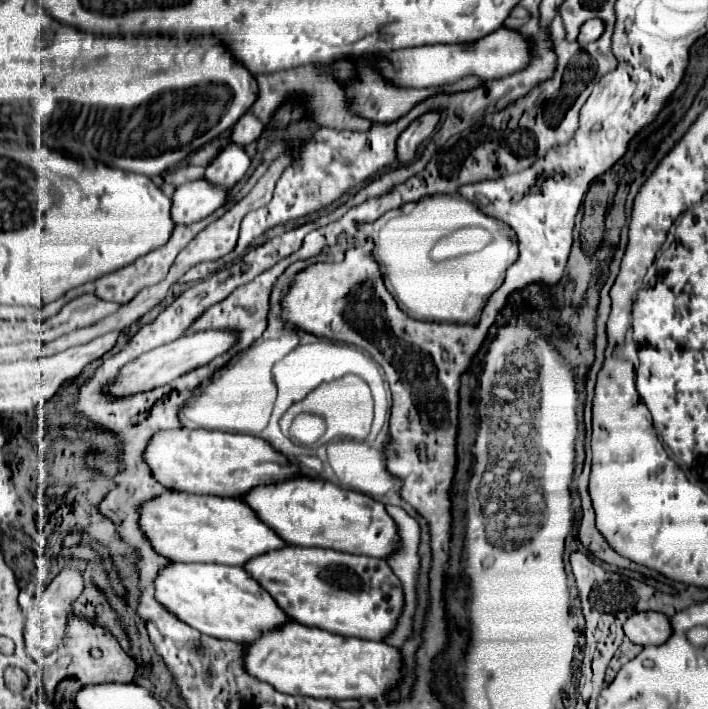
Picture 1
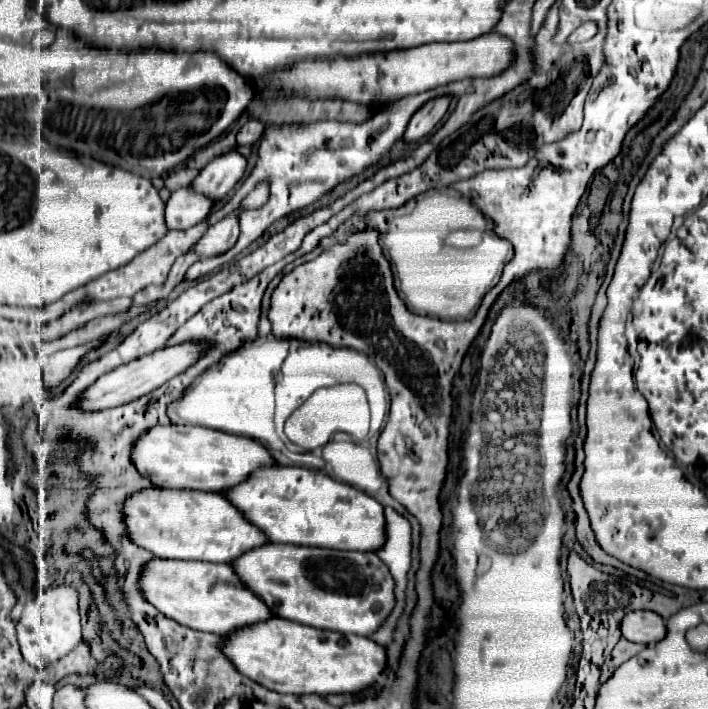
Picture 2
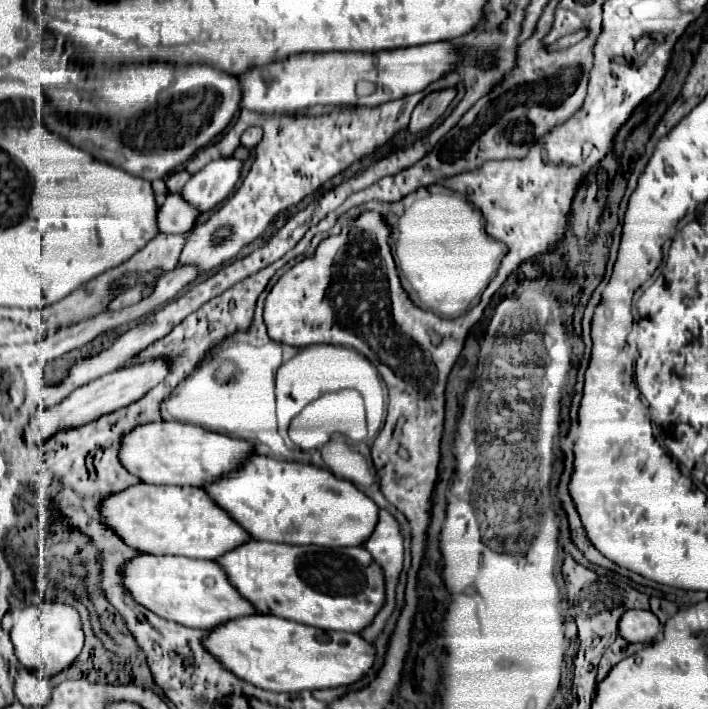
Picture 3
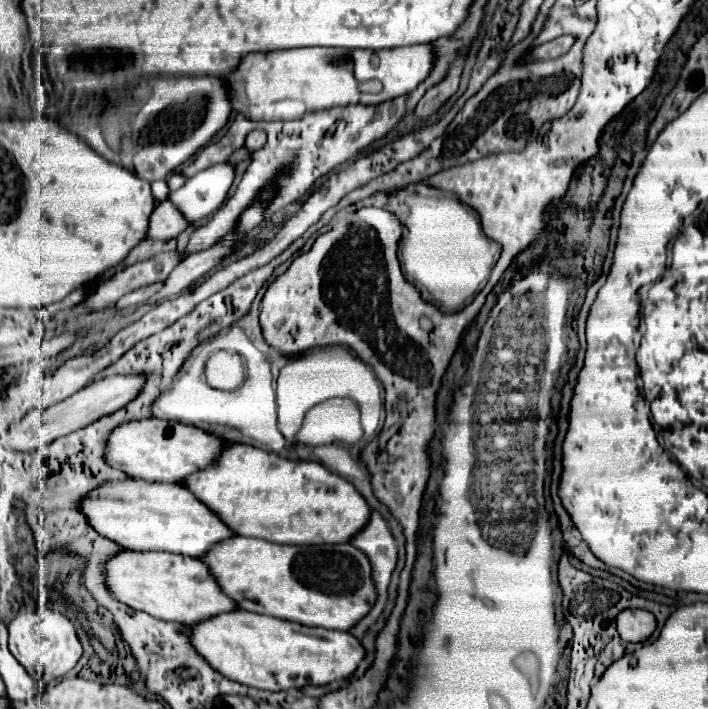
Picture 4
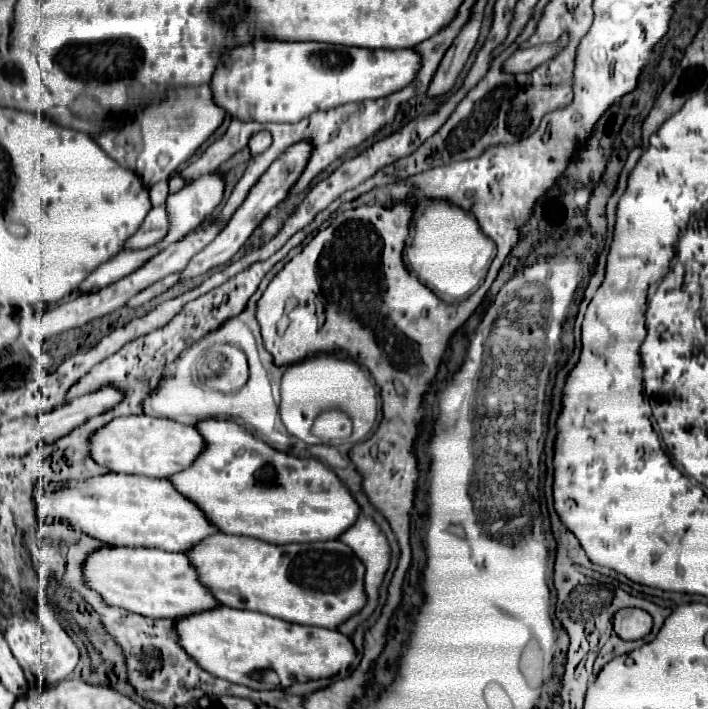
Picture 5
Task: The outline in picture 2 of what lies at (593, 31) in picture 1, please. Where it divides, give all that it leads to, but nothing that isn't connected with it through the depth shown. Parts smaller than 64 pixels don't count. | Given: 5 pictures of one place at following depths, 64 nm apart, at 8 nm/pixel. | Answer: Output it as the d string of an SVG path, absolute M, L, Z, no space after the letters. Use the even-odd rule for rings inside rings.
M584 22L570 38L568 38L568 42L570 44L576 44L576 42L584 42L584 40L590 40L592 36L596 36L596 24L592 24L592 22Z

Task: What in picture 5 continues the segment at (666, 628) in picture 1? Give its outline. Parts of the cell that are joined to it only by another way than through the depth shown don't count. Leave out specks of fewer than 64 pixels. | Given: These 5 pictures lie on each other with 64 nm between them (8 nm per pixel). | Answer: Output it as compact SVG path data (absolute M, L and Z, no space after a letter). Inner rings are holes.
M622 608L614 616L614 632L622 640L642 640L652 630L652 616L640 608Z

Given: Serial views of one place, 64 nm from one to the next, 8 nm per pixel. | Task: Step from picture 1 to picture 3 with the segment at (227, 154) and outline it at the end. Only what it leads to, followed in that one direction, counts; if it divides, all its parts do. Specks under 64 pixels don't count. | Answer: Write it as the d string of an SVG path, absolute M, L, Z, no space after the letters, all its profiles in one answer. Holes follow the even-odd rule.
M220 158L196 172L180 194L184 200L198 206L200 212L208 212L234 190L240 178L240 170L242 162L238 158Z

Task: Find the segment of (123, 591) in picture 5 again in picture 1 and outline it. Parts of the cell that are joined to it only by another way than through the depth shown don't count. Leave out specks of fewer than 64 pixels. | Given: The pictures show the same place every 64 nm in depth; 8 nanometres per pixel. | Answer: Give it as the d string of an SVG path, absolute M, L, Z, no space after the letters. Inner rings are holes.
M170 562L156 578L156 600L202 634L238 644L252 644L260 634L274 632L292 620L244 568L224 568L222 564Z

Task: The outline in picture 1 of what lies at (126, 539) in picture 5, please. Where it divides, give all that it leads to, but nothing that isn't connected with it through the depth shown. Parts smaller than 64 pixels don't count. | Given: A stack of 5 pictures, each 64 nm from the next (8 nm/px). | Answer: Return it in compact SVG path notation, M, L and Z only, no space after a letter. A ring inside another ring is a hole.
M166 492L142 506L140 528L162 556L186 564L226 564L244 566L248 560L286 548L284 542L258 514L236 498L192 496L186 492Z

